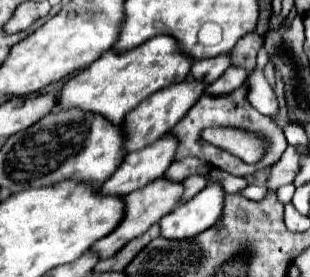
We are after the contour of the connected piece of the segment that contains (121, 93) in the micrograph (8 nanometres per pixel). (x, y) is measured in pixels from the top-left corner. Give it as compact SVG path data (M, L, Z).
M166 34L154 36L146 44L140 44L132 50L122 50L122 52L108 50L96 62L92 62L88 68L78 72L72 80L68 80L62 86L56 108L68 110L78 106L82 110L98 112L106 116L106 120L120 124L124 122L124 116L132 112L150 94L170 84L186 80L190 74L192 62L194 62L192 58L186 58L186 54L178 50L178 42Z

